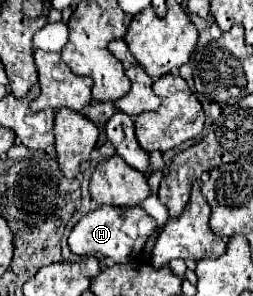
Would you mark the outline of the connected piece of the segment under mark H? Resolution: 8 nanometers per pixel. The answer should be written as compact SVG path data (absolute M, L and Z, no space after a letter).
M98 207L86 213L70 231L68 247L74 255L104 255L114 263L136 261L142 255L146 239L156 233L158 225L142 207Z

